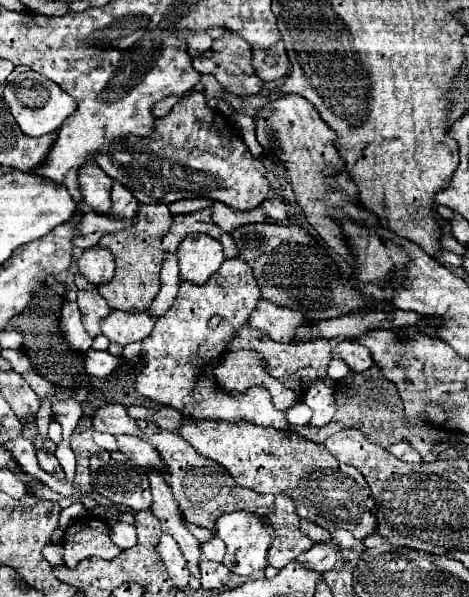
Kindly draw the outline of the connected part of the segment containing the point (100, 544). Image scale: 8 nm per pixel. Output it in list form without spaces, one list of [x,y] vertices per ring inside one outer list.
[[[84,516],[74,522],[64,534],[64,562],[68,568],[76,568],[80,560],[88,556],[98,556],[104,560],[116,558],[122,550],[110,540],[110,526],[104,518]]]

